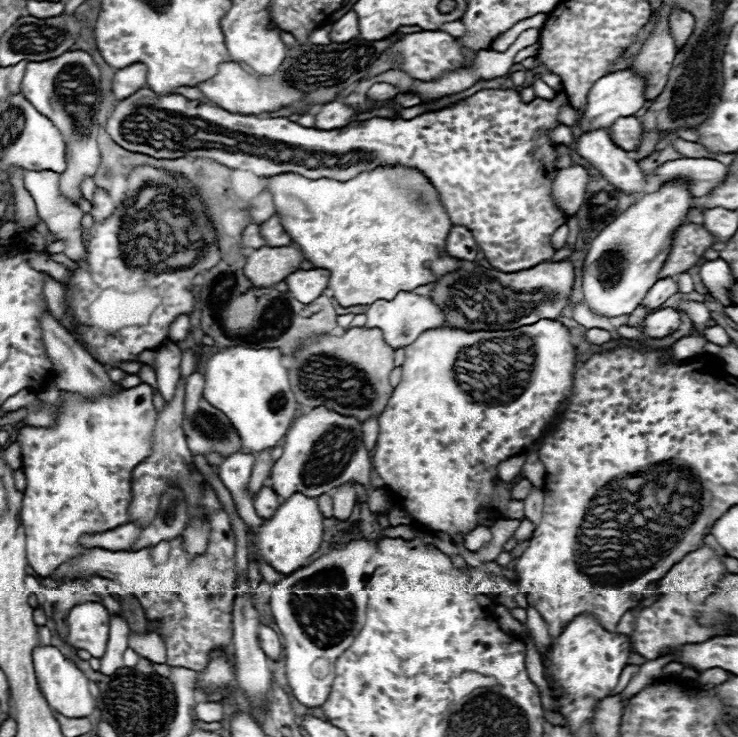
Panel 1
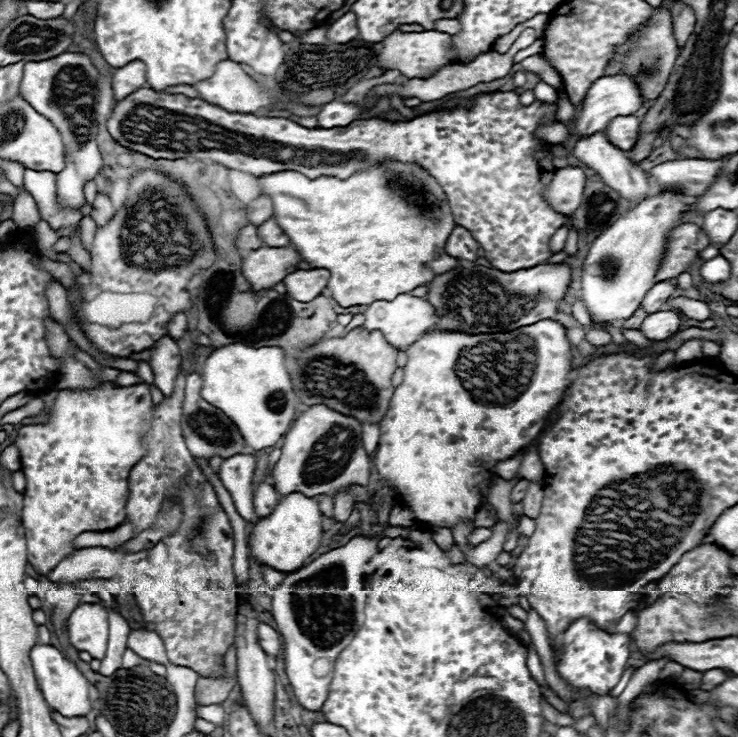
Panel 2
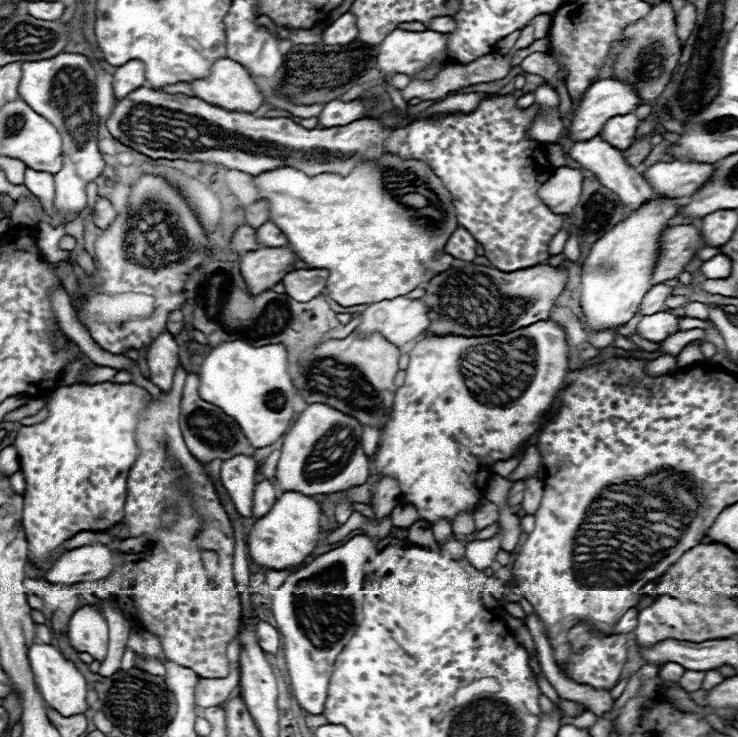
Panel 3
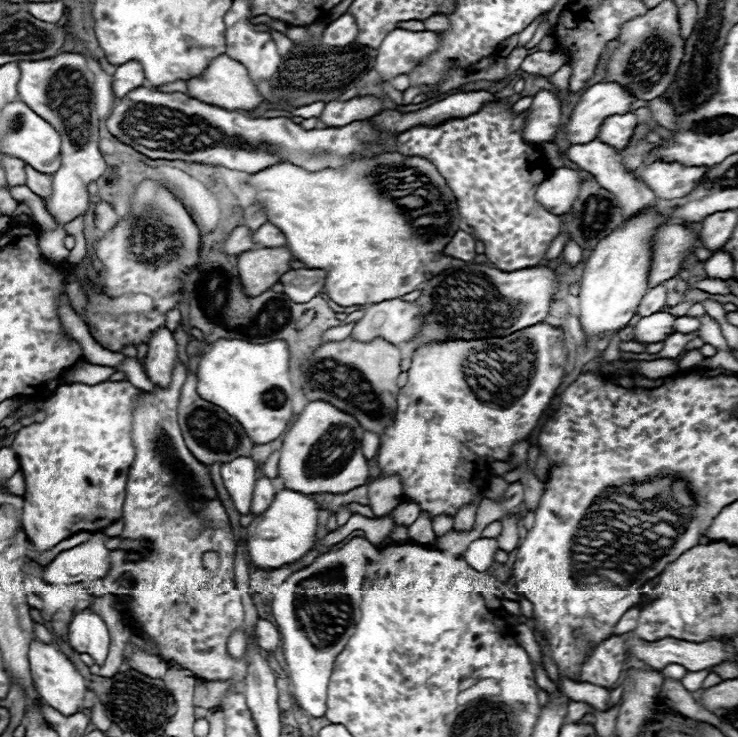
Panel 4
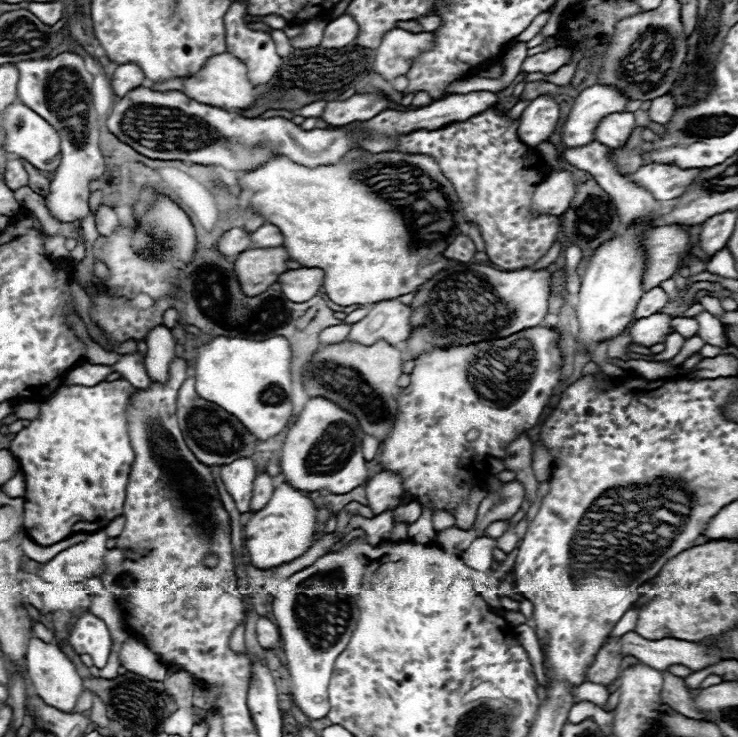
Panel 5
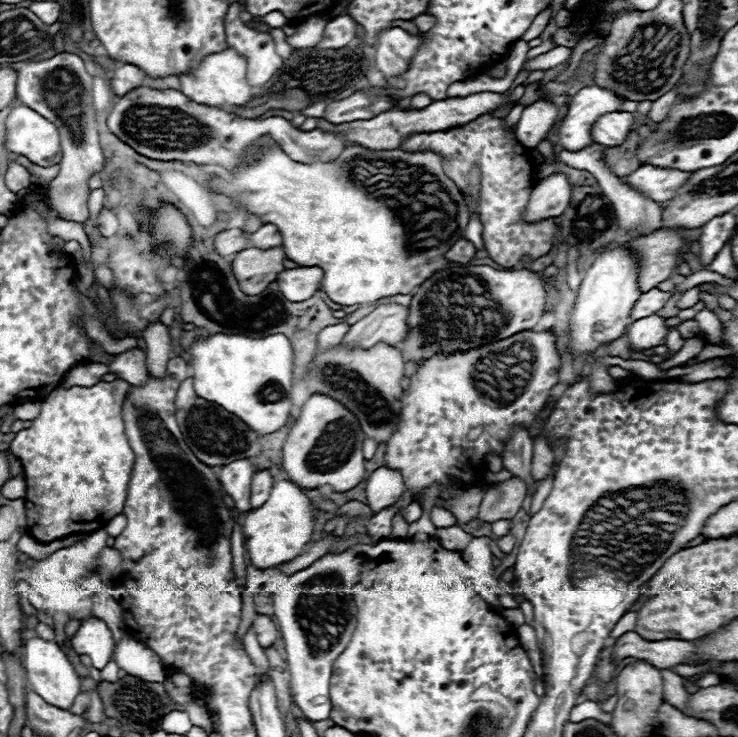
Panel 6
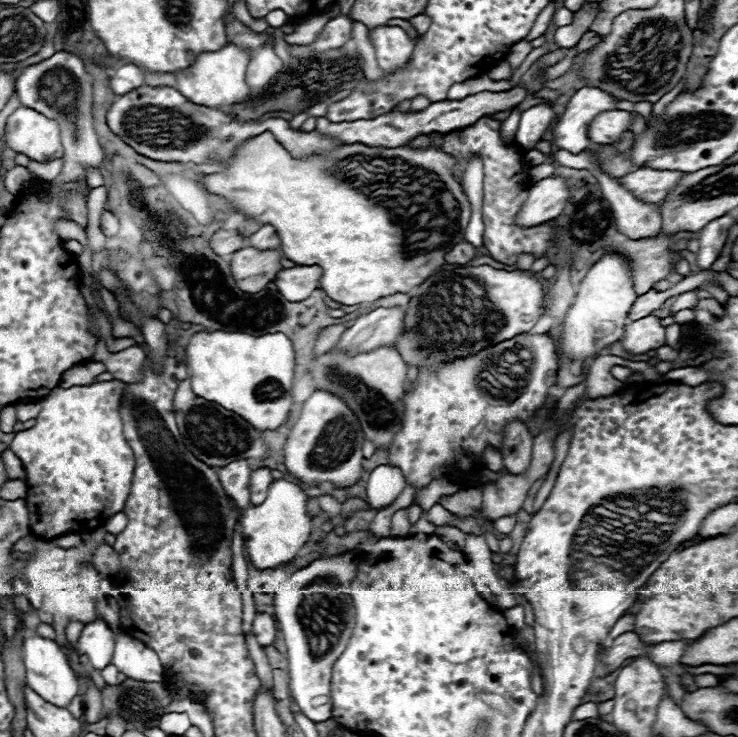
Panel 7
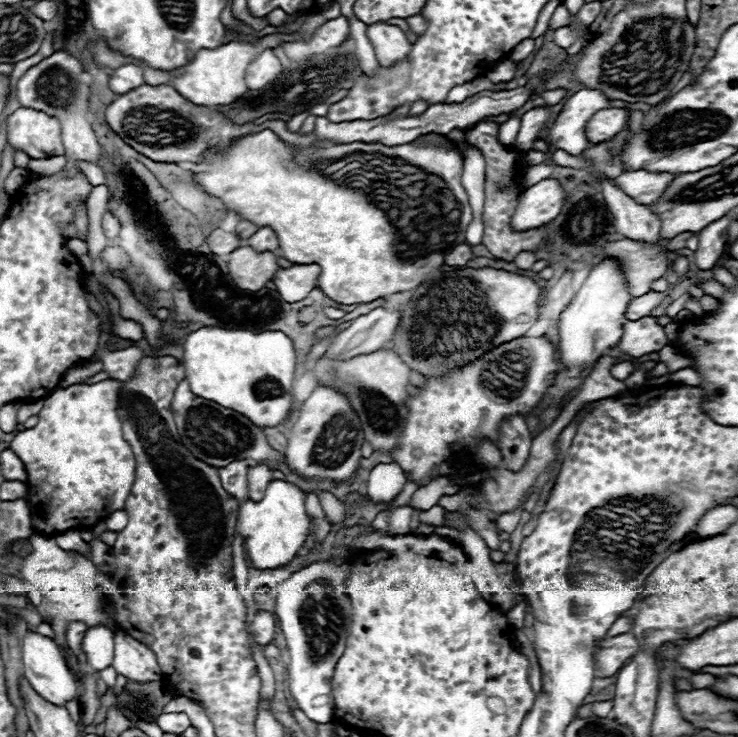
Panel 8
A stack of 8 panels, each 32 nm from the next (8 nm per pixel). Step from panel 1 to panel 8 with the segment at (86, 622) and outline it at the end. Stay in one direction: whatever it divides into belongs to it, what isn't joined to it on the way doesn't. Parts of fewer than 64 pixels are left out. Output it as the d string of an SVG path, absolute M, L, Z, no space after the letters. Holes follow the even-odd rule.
M104 626L88 628L82 640L82 650L92 670L104 670L112 666L114 660L114 634Z

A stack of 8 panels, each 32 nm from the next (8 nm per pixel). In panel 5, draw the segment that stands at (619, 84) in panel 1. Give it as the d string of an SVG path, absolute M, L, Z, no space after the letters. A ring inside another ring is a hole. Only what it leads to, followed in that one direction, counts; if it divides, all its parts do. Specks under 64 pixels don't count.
M594 84L590 88L584 88L576 96L570 114L560 128L566 148L590 144L594 140L594 128L598 122L612 112L624 112L626 102L628 98L612 86Z

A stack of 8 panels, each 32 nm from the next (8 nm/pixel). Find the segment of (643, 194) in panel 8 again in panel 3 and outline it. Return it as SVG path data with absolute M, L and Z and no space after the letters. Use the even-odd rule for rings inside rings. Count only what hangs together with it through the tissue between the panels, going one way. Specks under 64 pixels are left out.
M658 162L642 170L648 184L662 198L692 196L700 186L710 180L710 174L718 164L690 164L690 162Z

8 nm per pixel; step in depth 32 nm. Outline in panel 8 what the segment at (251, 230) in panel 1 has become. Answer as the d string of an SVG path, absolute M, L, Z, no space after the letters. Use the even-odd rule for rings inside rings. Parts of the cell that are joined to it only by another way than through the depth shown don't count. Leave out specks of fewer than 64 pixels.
M220 228L212 230L212 234L208 236L206 244L208 244L208 248L212 248L212 252L218 254L218 256L228 256L232 250L236 250L236 248L242 246L242 242L240 242L240 238L238 238L236 234L224 232L224 230L220 230Z

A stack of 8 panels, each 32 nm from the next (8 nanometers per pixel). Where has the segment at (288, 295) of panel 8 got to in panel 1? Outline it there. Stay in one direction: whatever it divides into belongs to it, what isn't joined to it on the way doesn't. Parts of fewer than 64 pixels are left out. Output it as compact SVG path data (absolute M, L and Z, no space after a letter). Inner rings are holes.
M314 268L314 270L296 270L290 276L284 278L288 284L288 292L300 300L302 304L310 304L316 300L328 286L330 272L324 268Z

